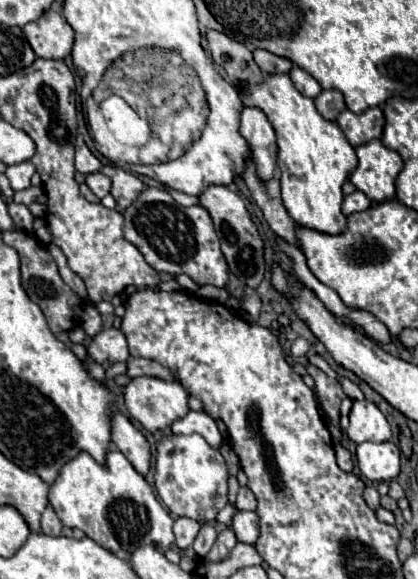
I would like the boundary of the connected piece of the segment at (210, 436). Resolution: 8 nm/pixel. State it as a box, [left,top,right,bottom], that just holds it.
[171,410,223,448]

